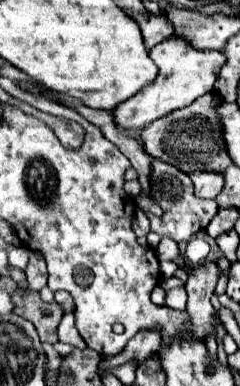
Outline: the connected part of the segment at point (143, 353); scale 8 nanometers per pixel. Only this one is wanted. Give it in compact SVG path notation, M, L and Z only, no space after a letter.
M151 328L151 330L141 330L137 332L137 336L133 336L129 340L129 344L125 346L125 350L117 356L103 356L101 358L101 364L99 368L101 370L109 370L109 368L115 368L119 364L125 364L127 360L137 360L137 362L143 362L145 358L149 358L161 344L161 334L159 330Z

